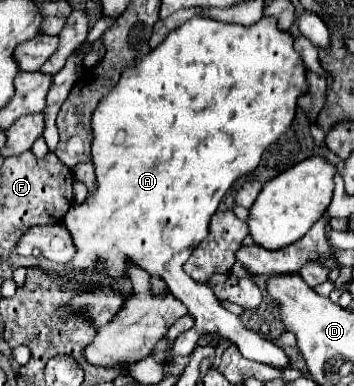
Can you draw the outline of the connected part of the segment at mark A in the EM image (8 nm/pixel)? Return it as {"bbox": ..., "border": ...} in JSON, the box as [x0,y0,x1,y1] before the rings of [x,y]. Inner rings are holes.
{"bbox":[63,16,305,370],"border":[[[195,16],[173,30],[151,54],[139,58],[131,70],[123,70],[119,86],[99,102],[99,108],[95,108],[91,116],[91,158],[97,188],[81,204],[73,204],[63,218],[63,226],[77,250],[69,268],[75,272],[99,270],[119,280],[129,276],[127,264],[131,262],[147,274],[165,280],[167,288],[195,318],[193,328],[197,334],[219,334],[235,344],[247,360],[281,370],[289,368],[291,358],[283,348],[267,340],[259,330],[247,328],[239,316],[225,310],[211,288],[197,284],[183,272],[183,264],[207,236],[211,216],[225,192],[239,176],[253,172],[265,148],[291,126],[297,98],[305,86],[303,60],[293,50],[293,38],[277,30],[273,18],[259,20],[251,28],[245,28]]]}

